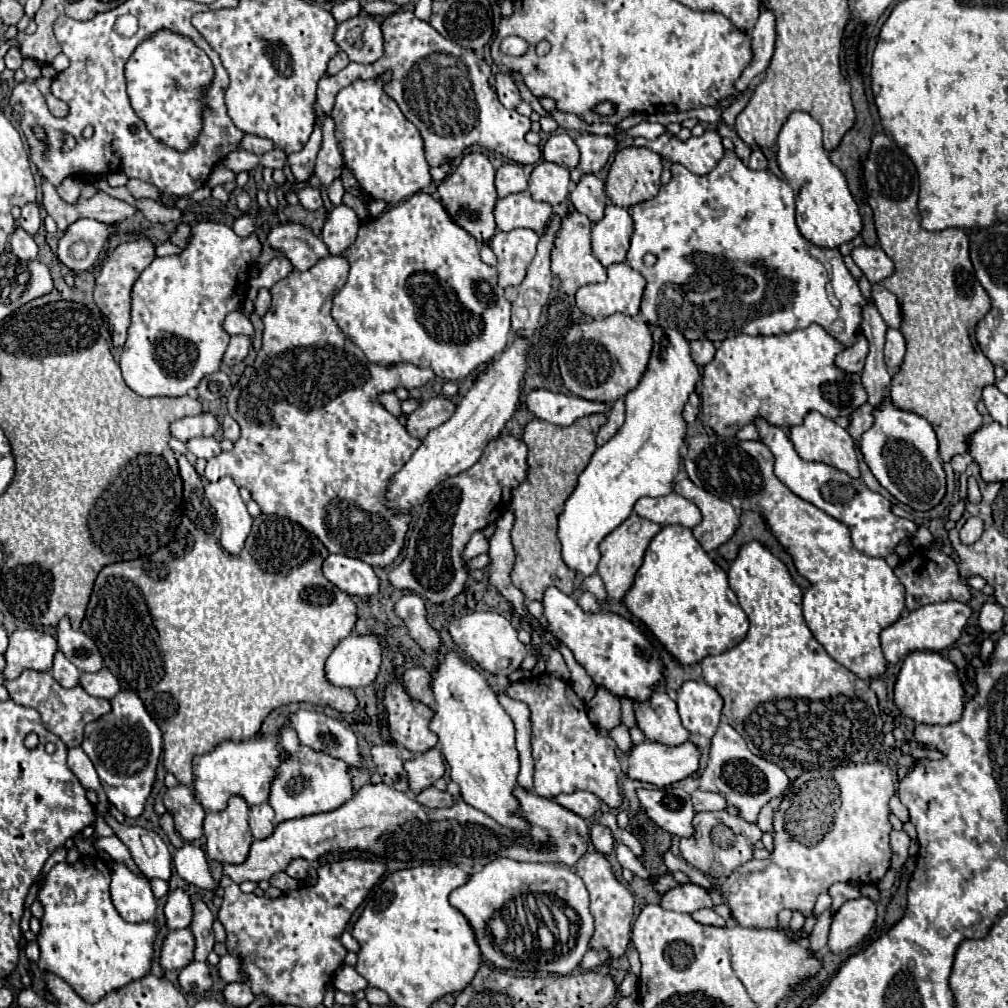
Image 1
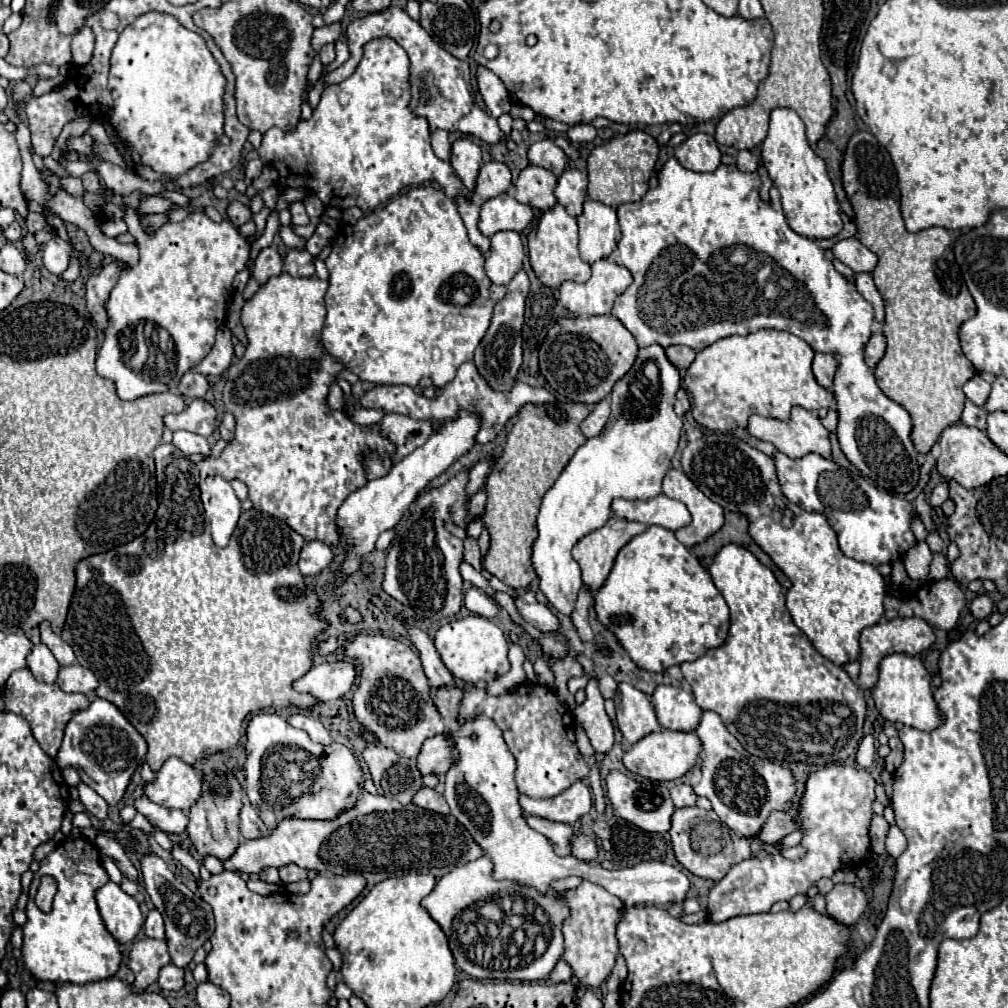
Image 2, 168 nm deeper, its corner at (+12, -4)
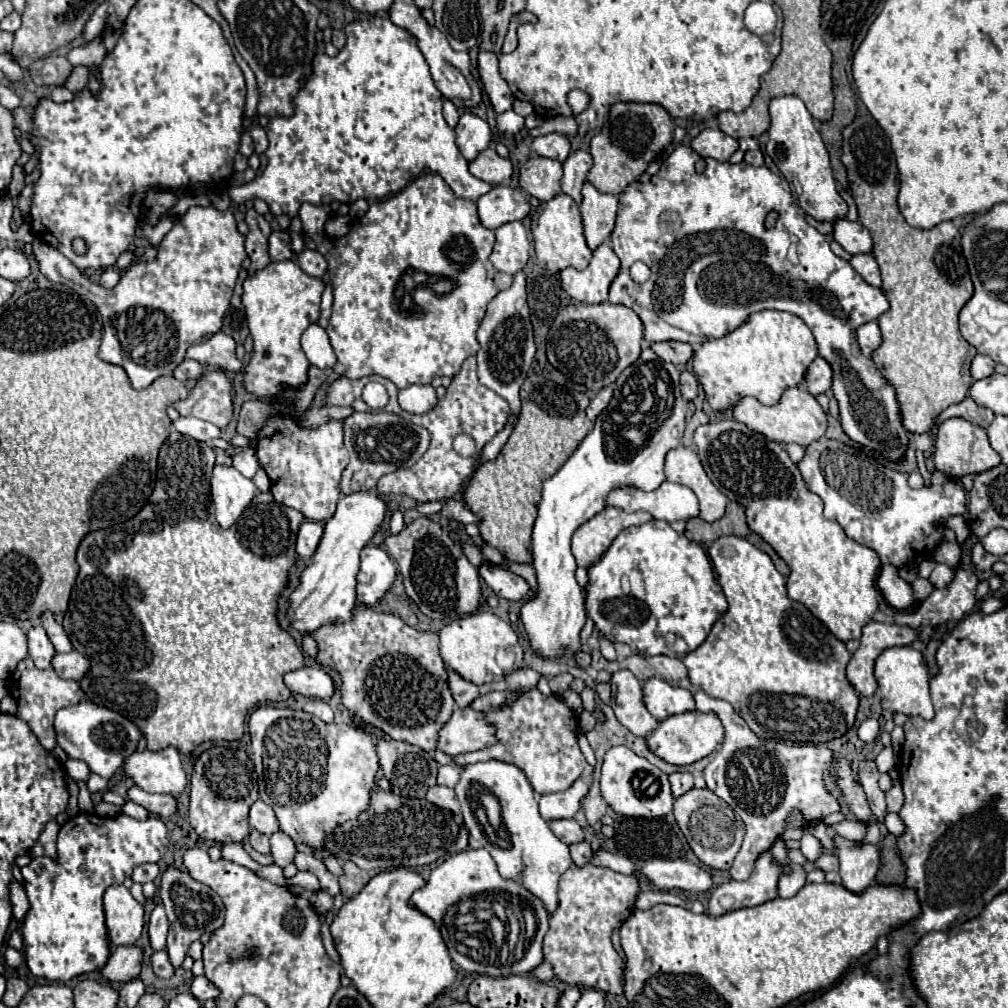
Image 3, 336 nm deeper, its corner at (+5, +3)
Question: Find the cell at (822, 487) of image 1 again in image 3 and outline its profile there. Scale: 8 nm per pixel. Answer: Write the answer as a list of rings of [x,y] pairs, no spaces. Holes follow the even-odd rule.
[[[827,437],[807,447],[807,453],[799,463],[799,471],[807,487],[823,499],[823,515],[837,521],[851,539],[871,547],[883,563],[897,569],[913,565],[917,557],[919,561],[933,557],[933,551],[943,541],[943,523],[949,517],[963,515],[967,511],[967,493],[959,481],[939,471],[931,471],[931,485],[911,489],[907,485],[907,473],[881,465],[879,459],[865,449],[857,449]],[[821,453],[823,471],[819,465]]]

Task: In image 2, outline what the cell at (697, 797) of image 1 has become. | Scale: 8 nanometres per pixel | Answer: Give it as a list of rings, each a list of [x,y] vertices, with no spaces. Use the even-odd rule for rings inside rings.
[[[676,784],[676,786],[670,790],[670,794],[672,794],[672,800],[674,800],[674,806],[676,806],[676,808],[694,806],[694,804],[696,804],[696,798],[698,798],[688,784]]]

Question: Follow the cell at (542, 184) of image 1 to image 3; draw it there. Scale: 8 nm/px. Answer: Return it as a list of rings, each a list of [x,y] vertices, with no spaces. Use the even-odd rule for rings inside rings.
[[[531,157],[519,169],[519,185],[529,195],[537,197],[539,201],[549,201],[557,193],[561,193],[561,163],[547,157]]]

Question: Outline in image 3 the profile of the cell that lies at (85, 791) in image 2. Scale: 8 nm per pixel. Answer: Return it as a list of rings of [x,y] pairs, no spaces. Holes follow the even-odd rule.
[[[69,759],[67,763],[65,763],[65,769],[67,769],[67,773],[75,779],[75,781],[87,781],[87,777],[89,777],[89,767],[85,765],[85,761],[77,761],[77,759]]]

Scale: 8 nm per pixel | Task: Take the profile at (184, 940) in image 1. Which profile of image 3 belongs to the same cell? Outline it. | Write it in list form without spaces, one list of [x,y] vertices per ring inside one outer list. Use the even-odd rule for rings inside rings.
[[[115,947],[111,949],[107,963],[101,967],[101,975],[111,983],[129,983],[139,977],[141,961],[143,953],[139,947]]]

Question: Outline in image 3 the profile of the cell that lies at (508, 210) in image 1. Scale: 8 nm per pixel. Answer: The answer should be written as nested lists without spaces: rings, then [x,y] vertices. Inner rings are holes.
[[[507,185],[493,187],[489,193],[481,195],[475,205],[479,221],[487,229],[497,229],[509,221],[521,221],[531,209],[527,195]]]

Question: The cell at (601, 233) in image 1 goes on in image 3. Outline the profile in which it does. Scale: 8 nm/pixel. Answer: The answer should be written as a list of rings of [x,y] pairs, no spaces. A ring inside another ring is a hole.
[[[591,183],[583,185],[581,201],[583,231],[589,249],[597,249],[605,239],[609,239],[615,217],[617,217],[617,197],[609,193],[599,193]]]

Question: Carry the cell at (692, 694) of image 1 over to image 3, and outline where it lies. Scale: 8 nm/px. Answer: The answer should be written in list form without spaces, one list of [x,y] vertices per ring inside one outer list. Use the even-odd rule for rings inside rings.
[[[653,677],[653,679],[645,681],[643,703],[645,703],[647,711],[657,721],[663,721],[665,717],[695,709],[695,701],[693,701],[691,691],[681,689],[681,687],[673,687],[659,677]]]

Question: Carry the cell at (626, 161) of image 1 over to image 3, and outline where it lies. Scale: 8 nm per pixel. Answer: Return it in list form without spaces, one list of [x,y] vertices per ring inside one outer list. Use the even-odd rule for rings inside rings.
[[[613,103],[609,105],[609,117],[603,129],[591,139],[593,167],[587,181],[603,193],[619,195],[629,183],[633,183],[651,161],[671,143],[673,121],[665,107],[655,103]]]

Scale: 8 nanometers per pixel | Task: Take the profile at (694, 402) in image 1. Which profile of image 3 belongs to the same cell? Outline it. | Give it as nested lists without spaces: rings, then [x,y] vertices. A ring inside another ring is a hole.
[[[685,369],[681,373],[681,395],[683,395],[683,399],[693,401],[697,397],[697,389],[699,389],[699,383],[697,383],[695,375]]]

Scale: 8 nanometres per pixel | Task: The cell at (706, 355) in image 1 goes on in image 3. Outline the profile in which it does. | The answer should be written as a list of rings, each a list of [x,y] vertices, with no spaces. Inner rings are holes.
[[[663,341],[663,343],[651,343],[651,349],[661,357],[663,361],[669,361],[673,365],[685,365],[693,357],[693,349],[689,343],[679,341]]]

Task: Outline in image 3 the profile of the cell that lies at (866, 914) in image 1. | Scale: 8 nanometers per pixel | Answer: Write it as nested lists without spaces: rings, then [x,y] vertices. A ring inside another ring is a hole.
[[[833,835],[835,855],[841,861],[841,879],[843,885],[853,891],[861,893],[869,885],[875,883],[875,875],[879,869],[879,849],[865,841],[849,841],[841,835]]]

